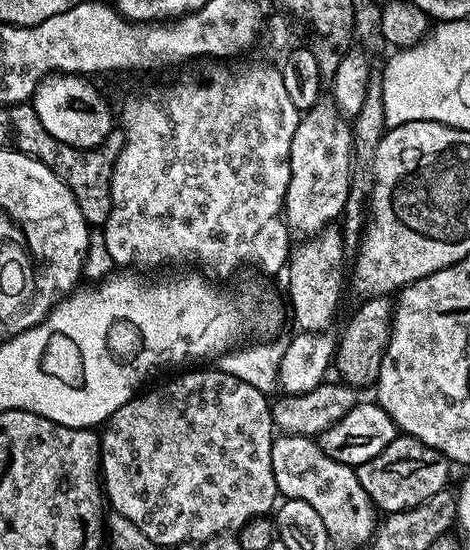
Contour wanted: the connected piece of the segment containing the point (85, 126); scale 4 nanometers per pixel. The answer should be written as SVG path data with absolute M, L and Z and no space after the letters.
M50 74L41 81L41 84L33 91L31 103L35 114L39 114L39 122L59 142L76 148L98 148L107 138L107 134L114 131L115 112L109 109L109 104L97 93L93 84L88 84L86 77L81 74Z

